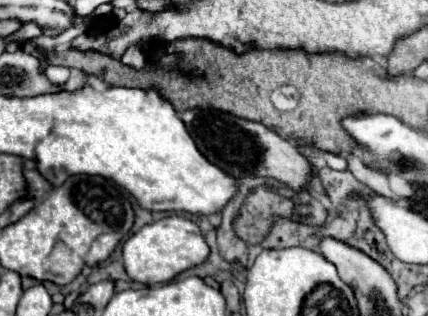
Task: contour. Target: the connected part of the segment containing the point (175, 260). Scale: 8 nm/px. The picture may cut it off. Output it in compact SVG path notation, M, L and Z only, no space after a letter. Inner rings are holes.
M166 216L152 224L142 226L136 234L128 236L122 244L122 260L128 276L140 284L162 284L170 282L180 272L204 262L208 258L208 244L200 234L200 228L182 216Z

